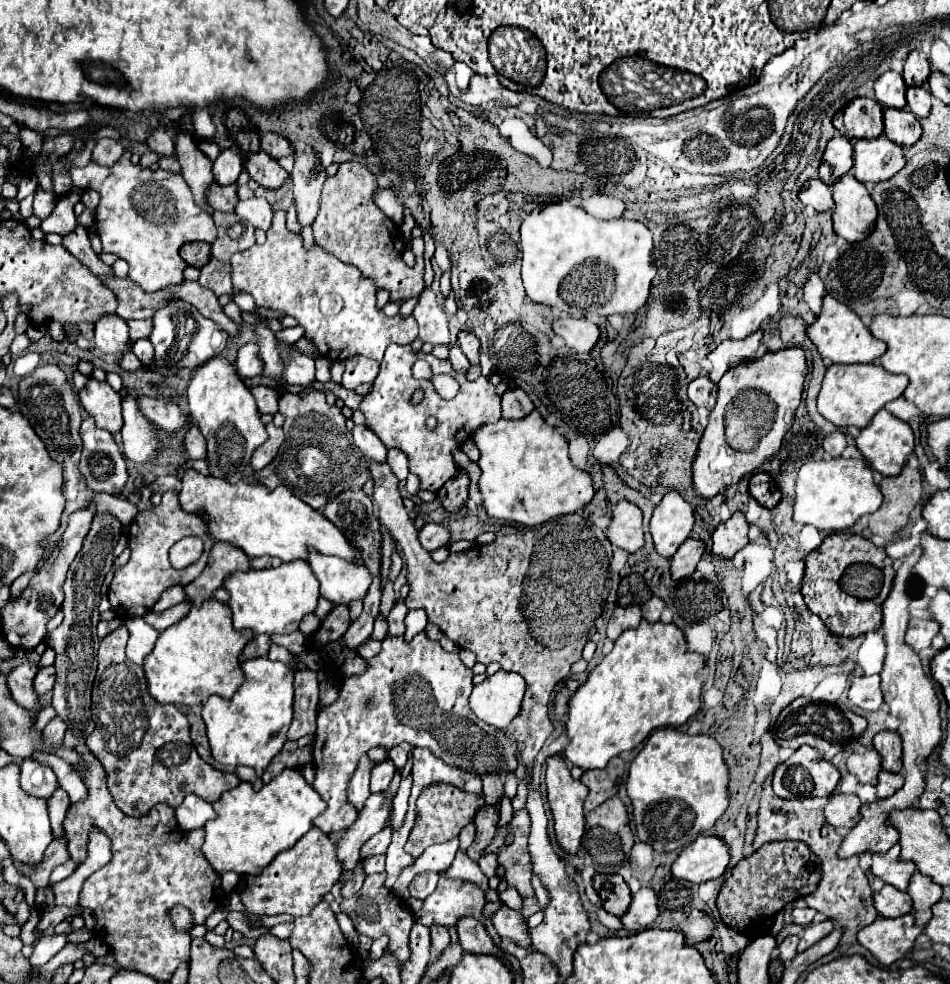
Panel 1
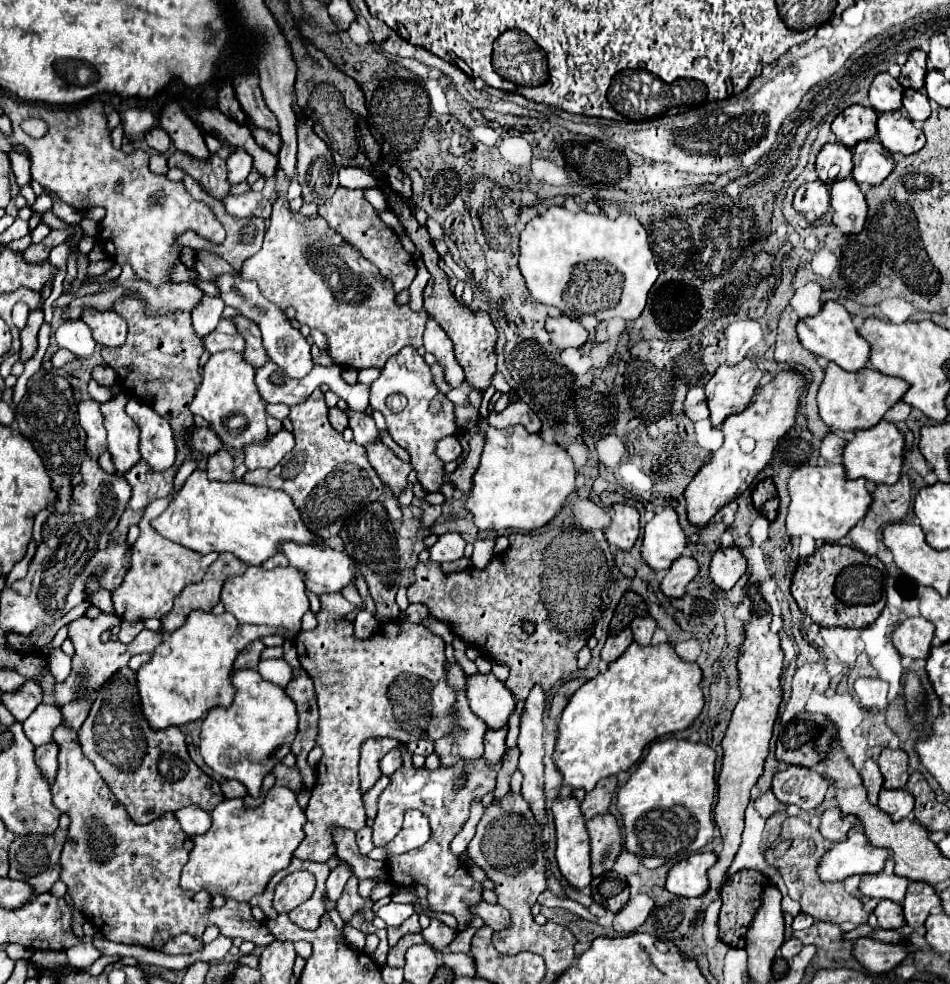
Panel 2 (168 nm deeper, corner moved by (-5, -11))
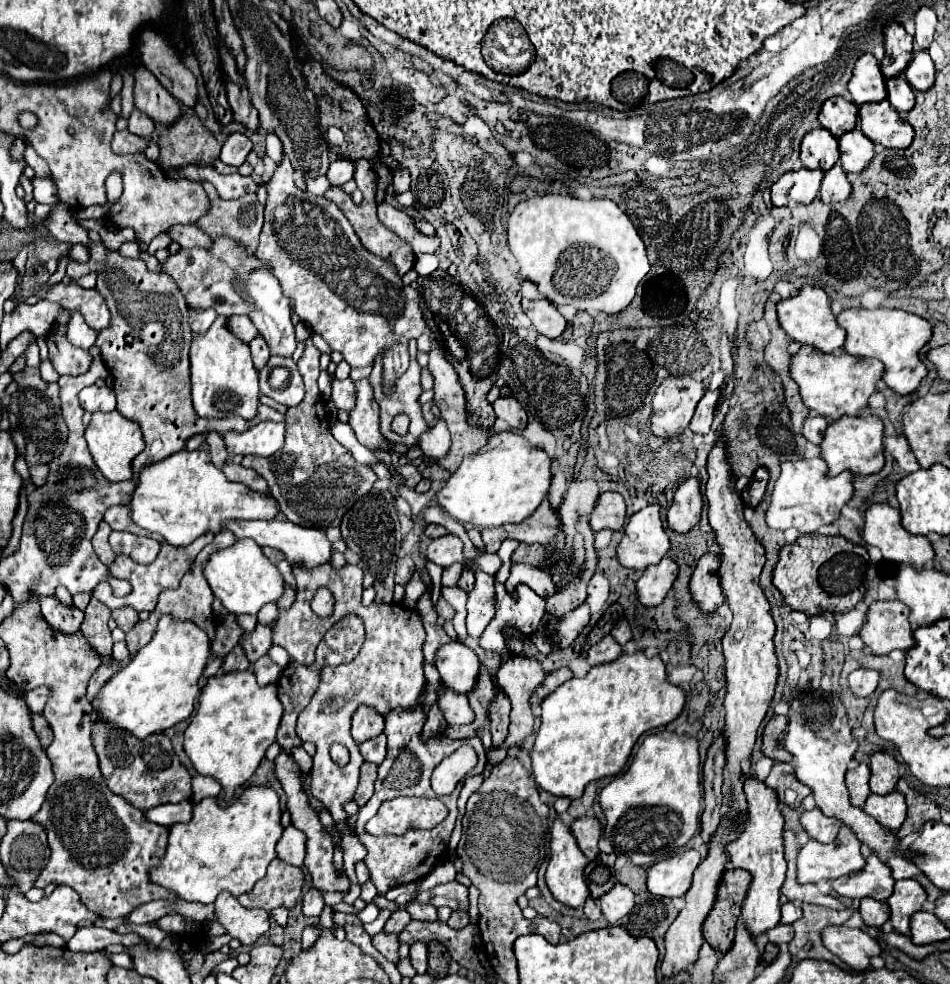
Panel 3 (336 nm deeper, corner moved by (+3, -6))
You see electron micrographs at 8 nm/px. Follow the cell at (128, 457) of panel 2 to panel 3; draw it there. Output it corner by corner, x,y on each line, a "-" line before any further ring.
118,410
96,412
92,414
92,420
86,428
86,440
96,466
110,482
122,482
132,478
132,460
144,450
140,426
136,426
132,420
126,420

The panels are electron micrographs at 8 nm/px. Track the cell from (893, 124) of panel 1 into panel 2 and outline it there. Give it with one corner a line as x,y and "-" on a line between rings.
902,111
882,113
878,117
876,129
878,129
876,135
880,143
890,153
912,155
912,153
918,153
926,143
922,129
916,129
914,123
902,115

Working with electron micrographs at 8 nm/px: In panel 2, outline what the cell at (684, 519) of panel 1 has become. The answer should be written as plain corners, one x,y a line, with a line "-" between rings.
664,507
644,527
642,559
654,571
666,571
674,559
682,555
686,535
678,525
678,515
672,507

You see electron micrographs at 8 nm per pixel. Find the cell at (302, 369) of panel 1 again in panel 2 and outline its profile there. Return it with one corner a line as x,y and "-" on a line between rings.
224,273
224,275
218,275
214,285
218,287
220,291
220,299
228,305
228,307
234,307
238,311
238,315
246,317
246,319
252,319
260,329
262,329
262,337
264,337
264,347
270,355
270,359
286,371
288,377
294,377
294,379
300,379
304,375
310,373
310,369
314,367
312,365
312,357
310,357
310,345
306,343
306,339
302,337
302,333
292,327
290,319
286,317
286,311
276,307
274,303
268,303
264,299
264,295
260,293
256,281
246,281
246,279
240,279
240,275
232,275
232,273

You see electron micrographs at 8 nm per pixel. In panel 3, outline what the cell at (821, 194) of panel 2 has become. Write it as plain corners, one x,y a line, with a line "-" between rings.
808,168
780,176
780,180
774,182
772,186
772,204
786,206
786,200
798,204
810,204
820,192
822,178
824,174
820,170
808,170

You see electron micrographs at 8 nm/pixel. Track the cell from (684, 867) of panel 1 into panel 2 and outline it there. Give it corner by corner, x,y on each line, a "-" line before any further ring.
694,853
688,859
678,861
668,871
666,889
680,897
700,897
708,891
708,875
706,871
716,863
714,853

